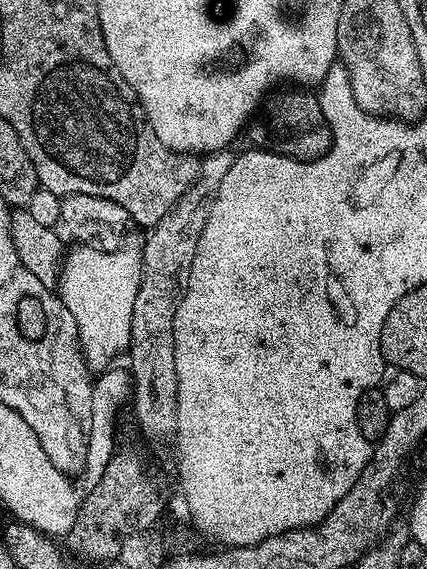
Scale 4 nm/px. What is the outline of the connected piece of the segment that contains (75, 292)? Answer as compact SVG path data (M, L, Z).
M75 246L63 257L57 295L73 314L79 331L83 358L92 370L103 370L118 352L126 353L131 346L130 322L138 287L142 280L142 255L131 248L124 252L98 252L95 246Z

